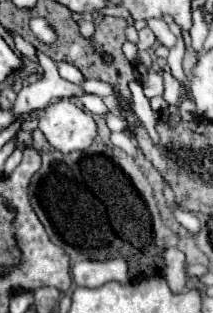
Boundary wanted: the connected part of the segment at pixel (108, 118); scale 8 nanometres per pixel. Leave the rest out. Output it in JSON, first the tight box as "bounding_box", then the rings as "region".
{"bounding_box":[101,111,125,131],"region":[[[107,111],[107,113],[103,113],[101,117],[105,119],[105,123],[107,123],[107,127],[109,127],[111,131],[123,131],[123,129],[125,129],[125,121],[123,121],[121,115],[115,115],[115,113]]]}

